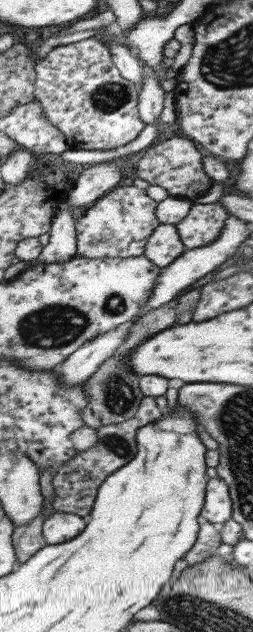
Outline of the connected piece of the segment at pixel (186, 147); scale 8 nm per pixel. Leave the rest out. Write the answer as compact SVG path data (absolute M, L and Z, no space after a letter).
M171 137L150 144L136 162L133 174L149 185L162 187L170 197L192 201L204 194L212 185L211 178L203 171L203 157L203 152L190 139Z

